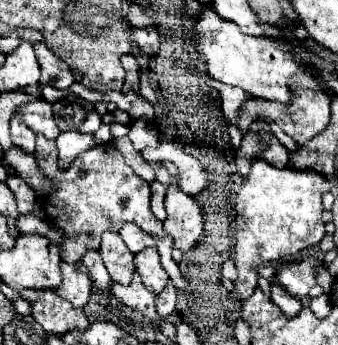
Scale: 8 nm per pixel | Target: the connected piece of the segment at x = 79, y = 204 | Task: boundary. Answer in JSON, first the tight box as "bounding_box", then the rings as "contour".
{"bounding_box":[36,134,190,294],"contour":[[[42,134],[36,136],[36,162],[40,170],[56,182],[56,192],[44,198],[42,208],[46,212],[46,222],[52,224],[54,228],[62,230],[64,234],[64,248],[62,248],[62,260],[64,262],[76,262],[82,258],[82,254],[88,248],[98,250],[100,246],[100,236],[110,230],[118,232],[126,222],[134,222],[140,226],[144,232],[148,232],[152,238],[156,238],[156,248],[162,258],[162,266],[168,272],[172,284],[190,294],[186,290],[188,282],[182,276],[178,264],[172,260],[172,250],[174,242],[168,238],[168,234],[162,228],[162,222],[152,214],[150,210],[150,184],[144,182],[140,176],[132,172],[132,168],[124,162],[124,156],[116,150],[112,144],[102,144],[102,146],[92,146],[80,158],[76,158],[66,172],[58,170],[58,150],[56,142],[44,138]]]}

